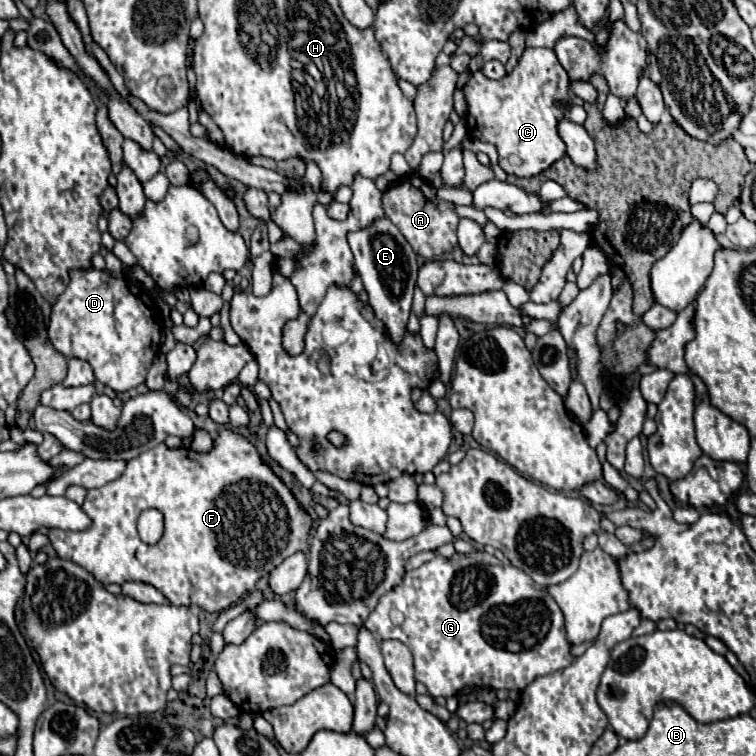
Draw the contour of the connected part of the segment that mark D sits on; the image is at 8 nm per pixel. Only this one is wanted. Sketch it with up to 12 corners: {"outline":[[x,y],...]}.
{"outline":[[106,270],[52,306],[60,354],[126,392],[160,350],[160,314]]}

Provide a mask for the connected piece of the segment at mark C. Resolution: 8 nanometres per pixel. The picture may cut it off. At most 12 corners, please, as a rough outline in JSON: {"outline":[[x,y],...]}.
{"outline":[[550,48],[464,86],[468,132],[498,164],[538,176],[566,154],[570,100]]}

